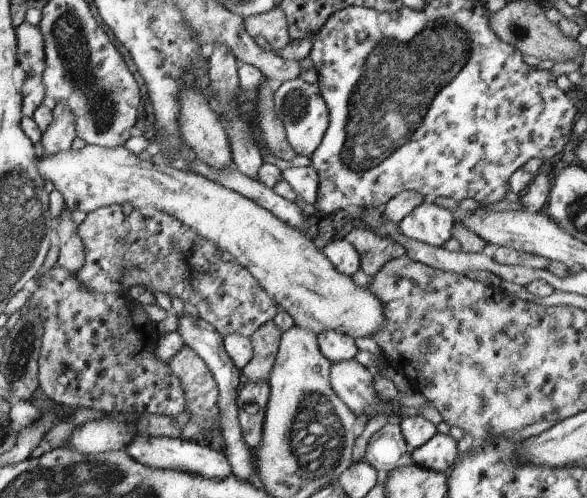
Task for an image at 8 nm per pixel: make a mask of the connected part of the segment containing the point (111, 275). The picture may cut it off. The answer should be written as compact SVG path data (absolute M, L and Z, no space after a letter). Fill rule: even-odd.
M117 204L97 208L85 216L77 226L77 235L83 246L84 262L76 273L78 282L95 293L119 293L128 291L132 286L142 286L153 292L161 292L168 297L174 296L182 303L188 302L197 310L198 318L207 322L223 338L235 332L247 338L259 326L275 317L277 304L255 281L255 278L234 260L223 262L220 251L207 240L200 238L193 229L184 226L179 220L165 212L154 209L133 209L128 216L121 216Z

